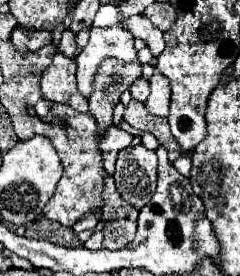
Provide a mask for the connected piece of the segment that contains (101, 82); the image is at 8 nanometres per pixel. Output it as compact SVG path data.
M108 59L100 63L90 95L90 113L98 121L98 135L102 137L106 127L112 125L112 113L120 95L130 89L134 79L142 77L140 63L122 63L116 59Z

